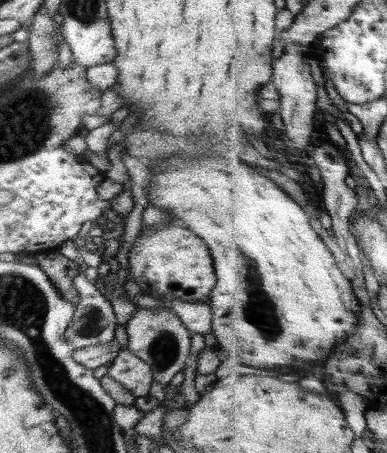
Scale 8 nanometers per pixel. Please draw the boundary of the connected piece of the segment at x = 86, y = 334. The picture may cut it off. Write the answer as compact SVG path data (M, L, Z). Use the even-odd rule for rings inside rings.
M84 273L73 278L80 302L75 306L65 338L76 349L107 344L114 338L117 322L111 303L102 295L100 286L86 279Z

